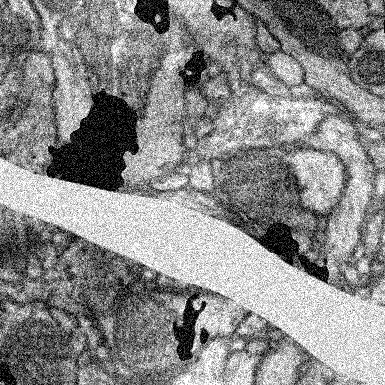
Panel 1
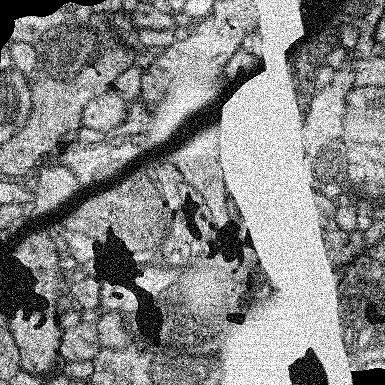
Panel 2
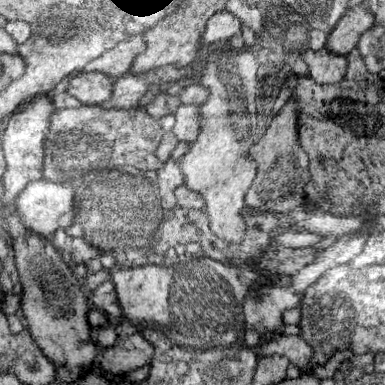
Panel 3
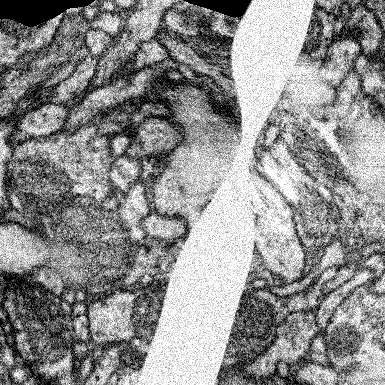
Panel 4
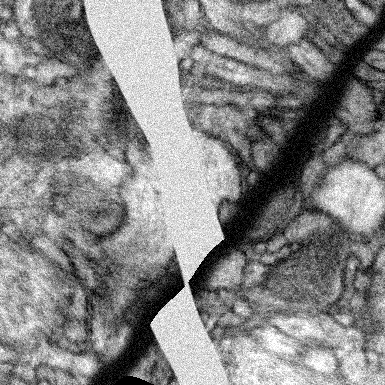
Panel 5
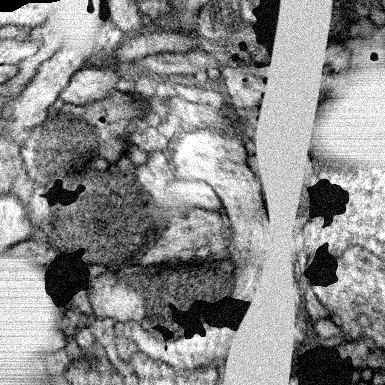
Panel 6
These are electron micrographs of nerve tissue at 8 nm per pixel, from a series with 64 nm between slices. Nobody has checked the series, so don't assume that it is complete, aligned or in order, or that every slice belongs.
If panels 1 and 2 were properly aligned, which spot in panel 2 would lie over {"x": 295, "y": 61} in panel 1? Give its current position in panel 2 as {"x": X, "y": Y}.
{"x": 90, "y": 101}

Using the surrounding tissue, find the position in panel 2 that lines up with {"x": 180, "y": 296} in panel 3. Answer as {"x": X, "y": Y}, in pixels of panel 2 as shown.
{"x": 165, "y": 299}

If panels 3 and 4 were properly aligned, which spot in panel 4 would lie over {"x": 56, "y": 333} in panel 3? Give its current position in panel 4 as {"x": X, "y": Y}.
{"x": 53, "y": 373}

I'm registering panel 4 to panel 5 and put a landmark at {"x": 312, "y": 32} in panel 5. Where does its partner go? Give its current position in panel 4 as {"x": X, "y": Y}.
{"x": 83, "y": 47}

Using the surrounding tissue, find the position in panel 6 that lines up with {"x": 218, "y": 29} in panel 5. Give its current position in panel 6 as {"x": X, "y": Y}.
{"x": 180, "y": 27}

